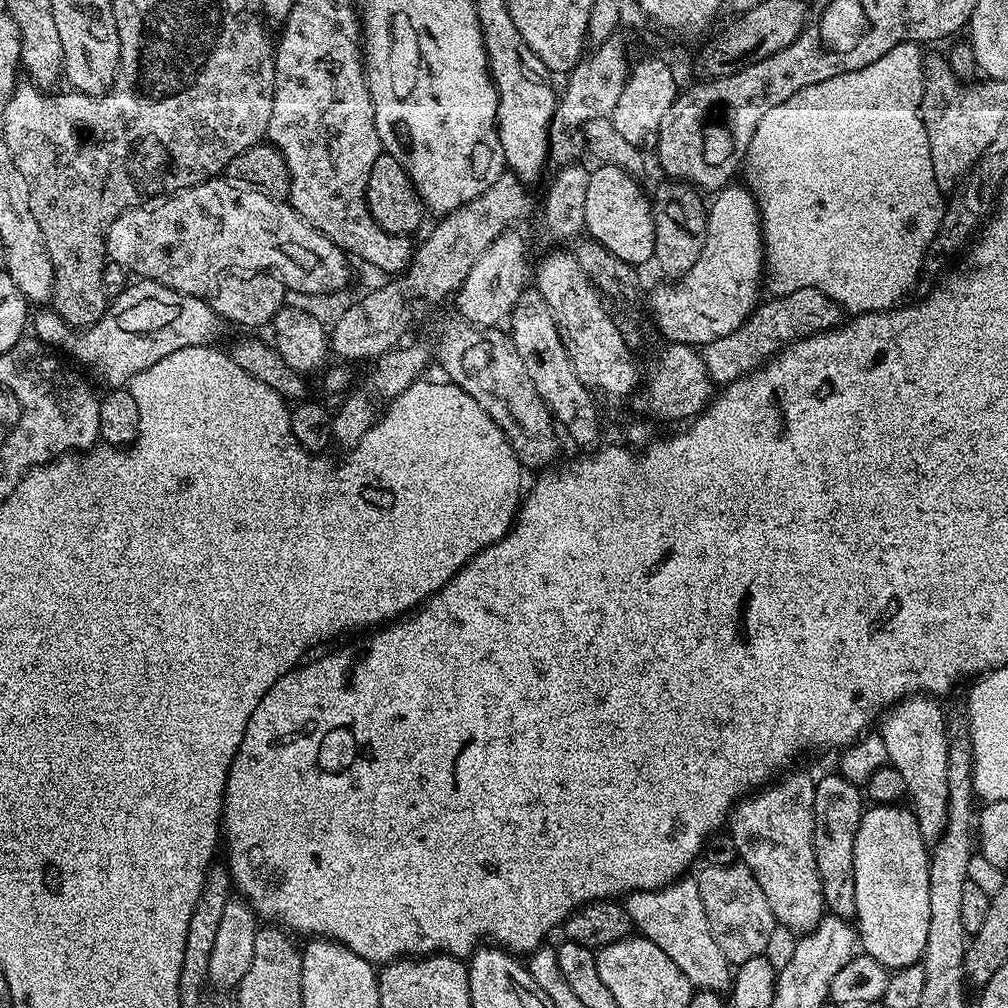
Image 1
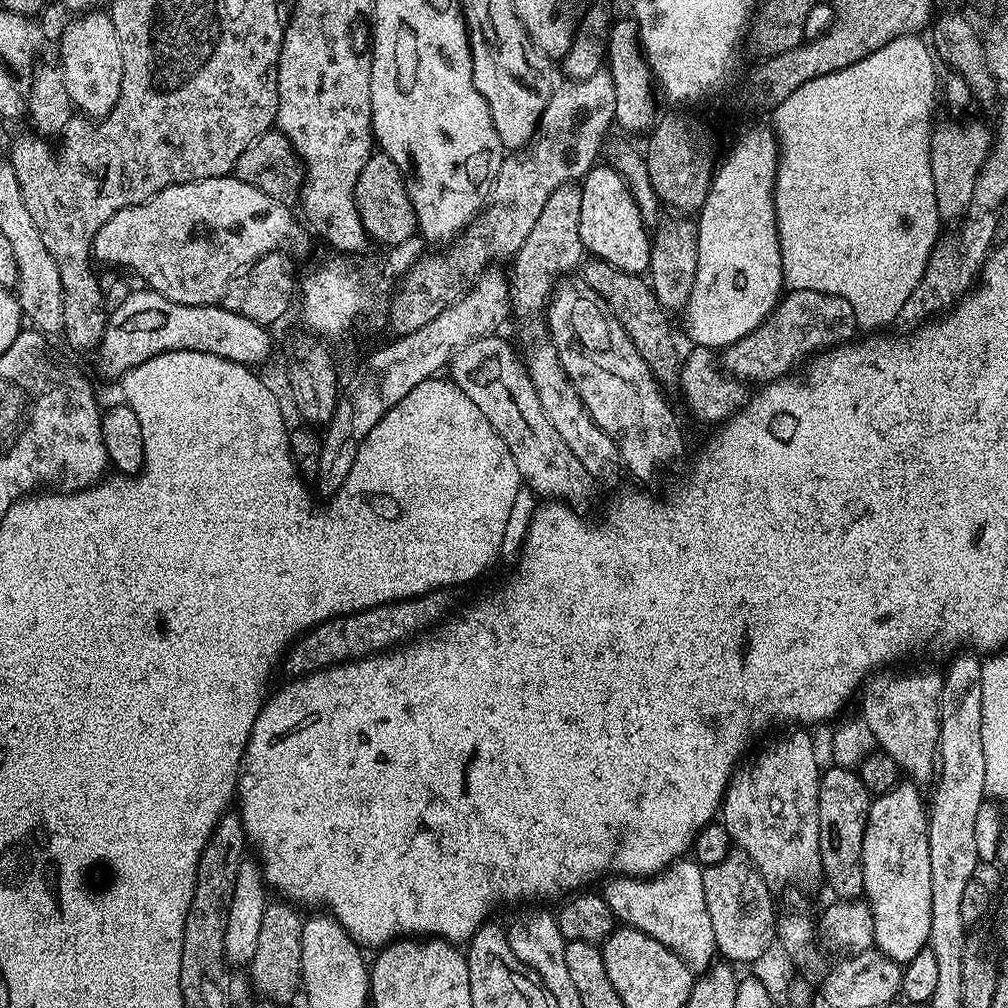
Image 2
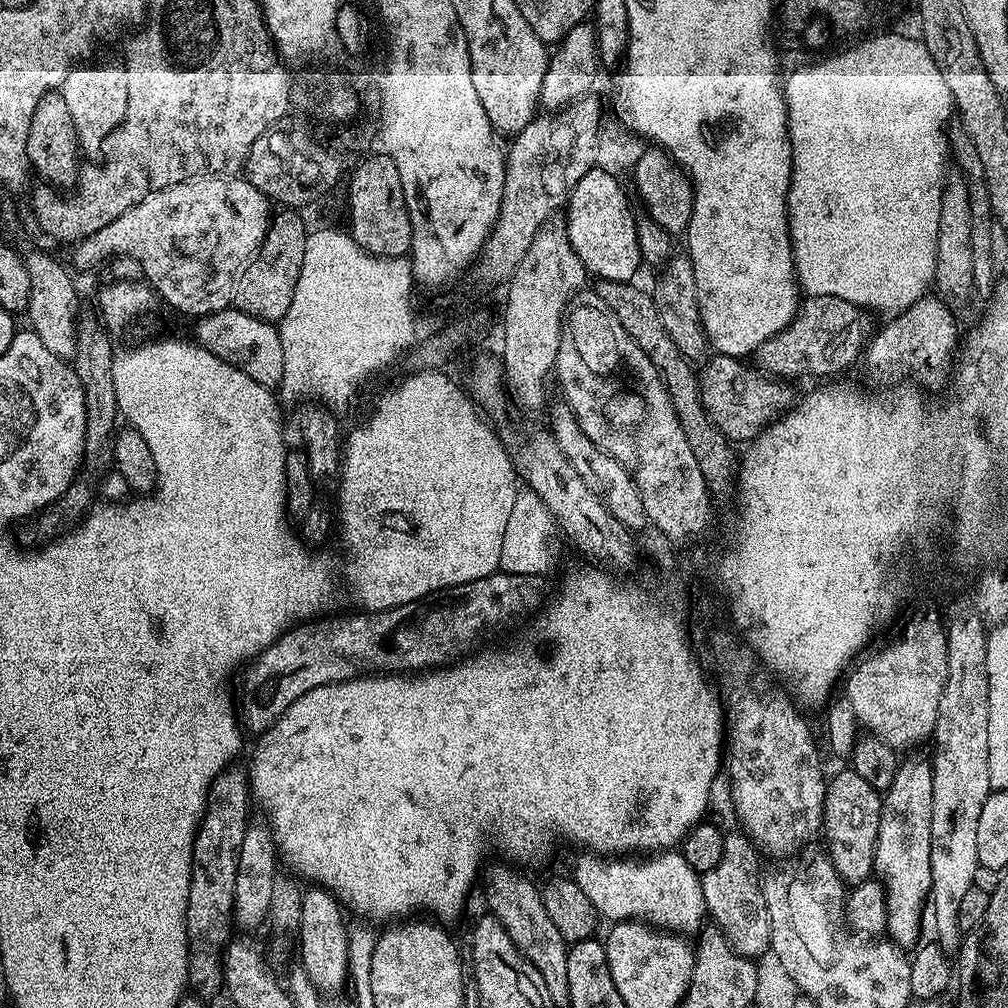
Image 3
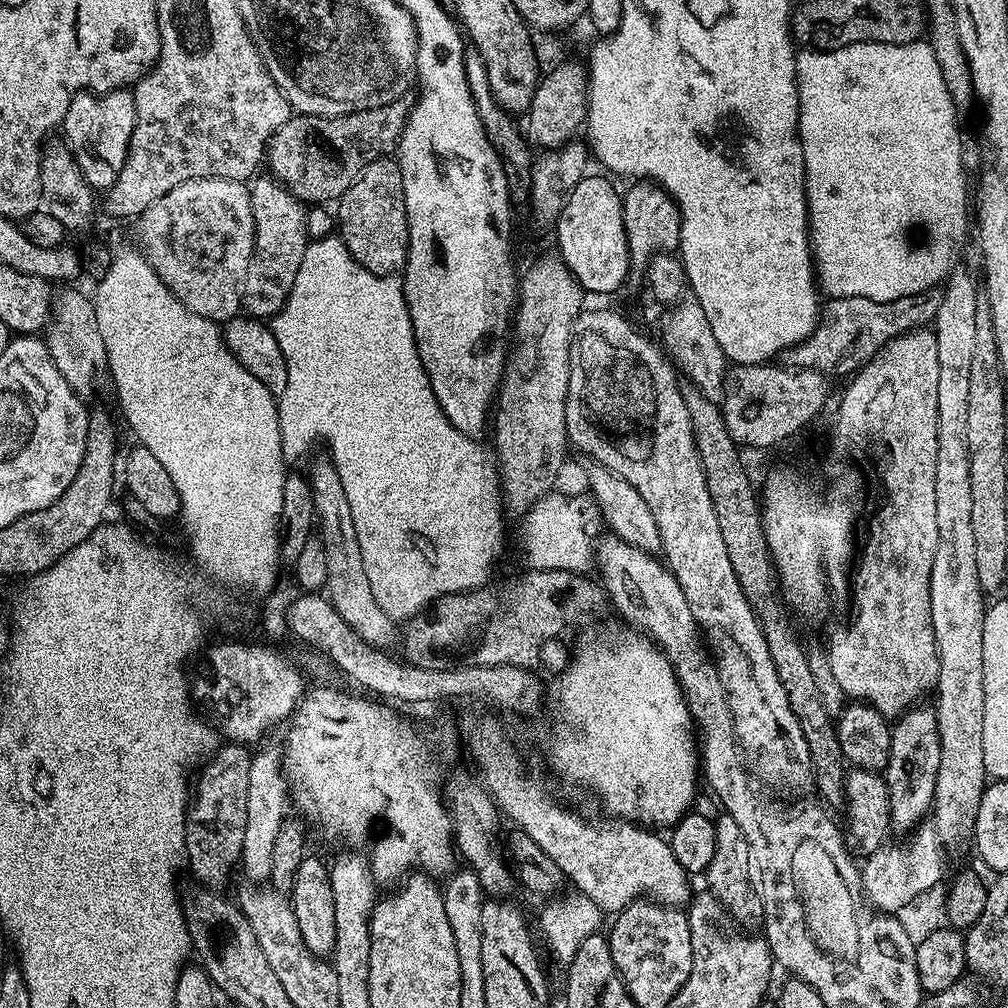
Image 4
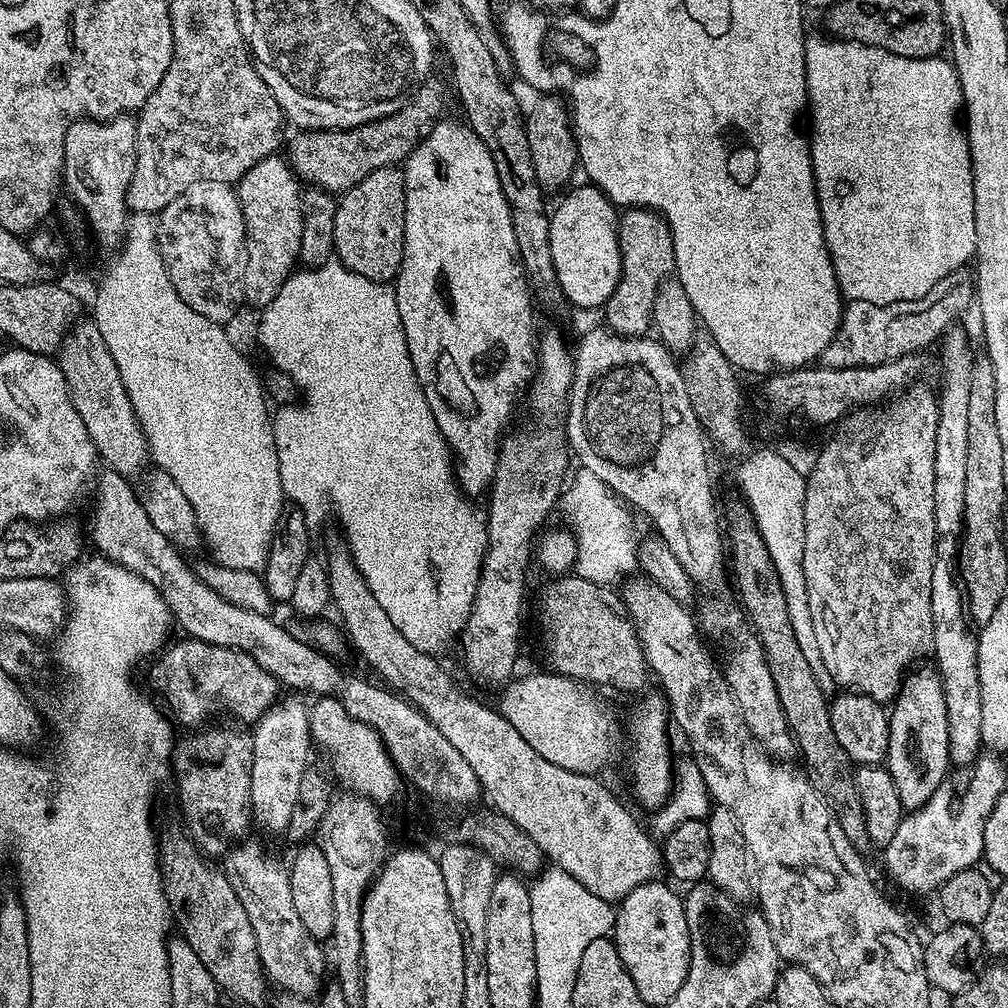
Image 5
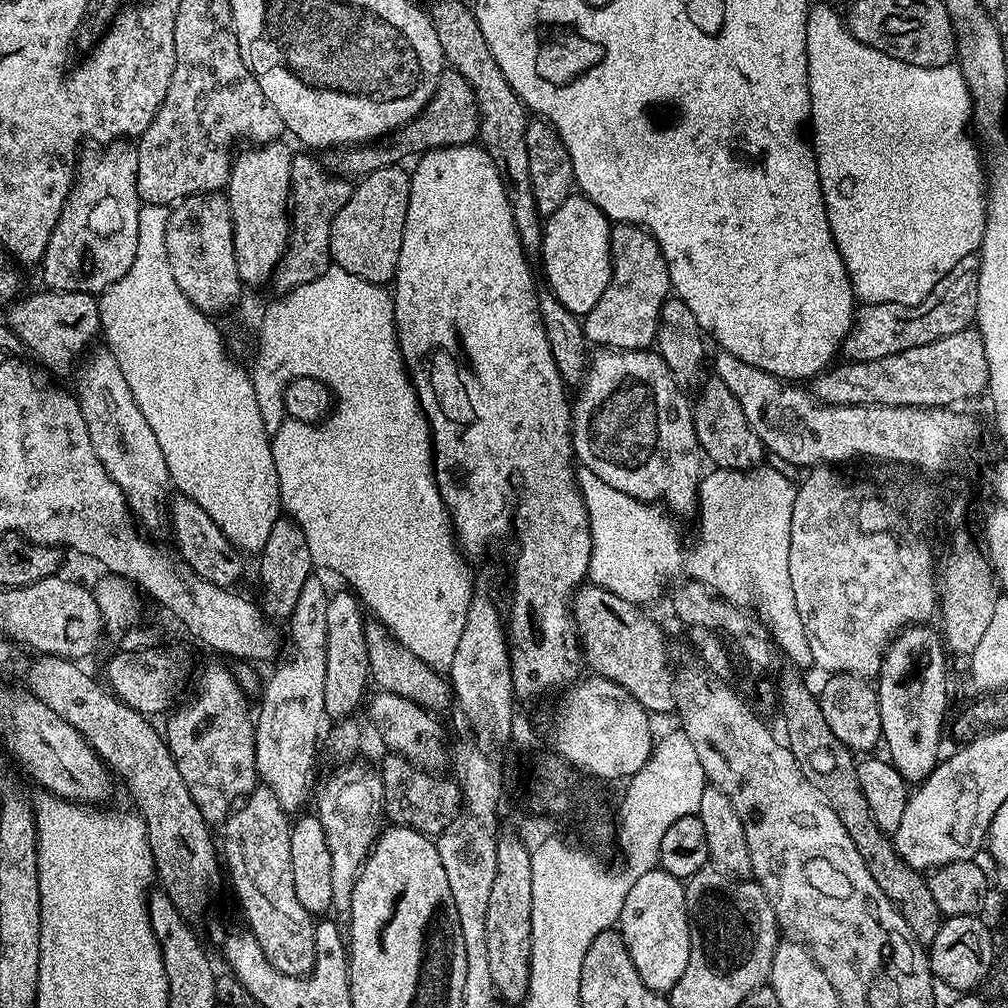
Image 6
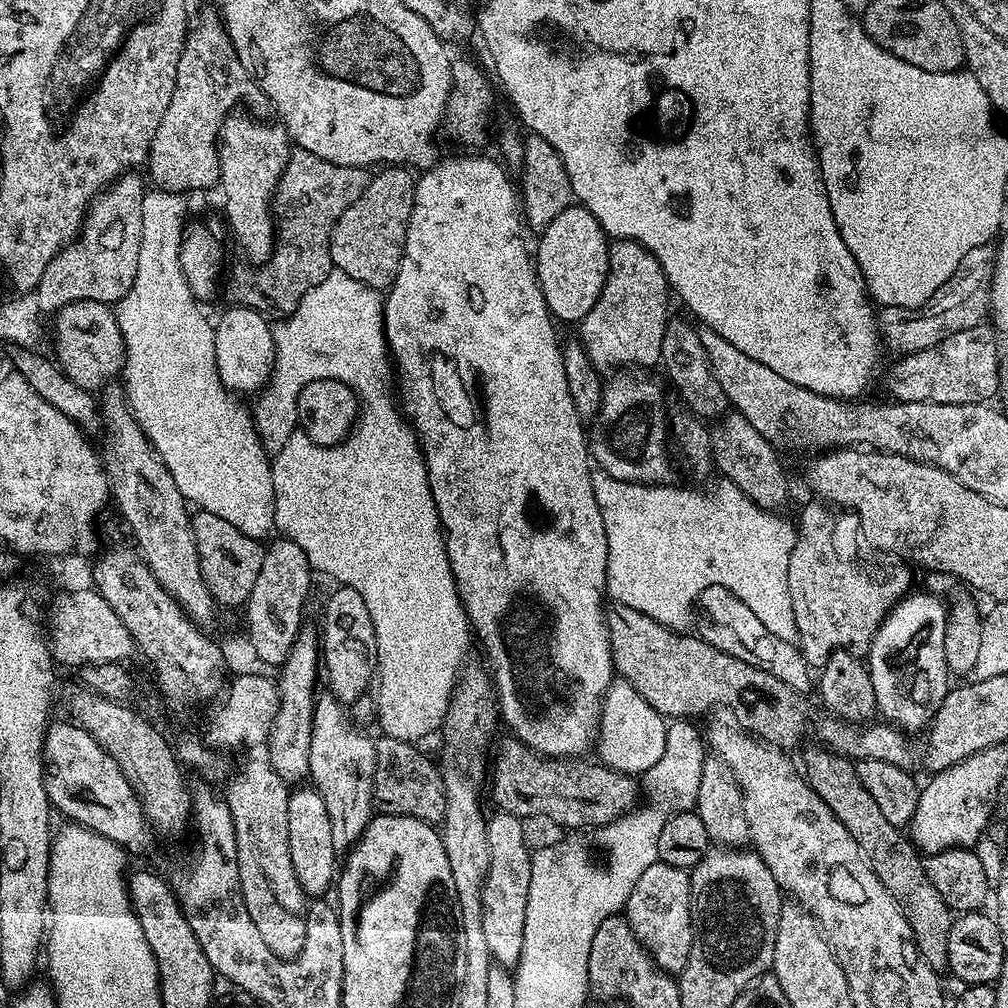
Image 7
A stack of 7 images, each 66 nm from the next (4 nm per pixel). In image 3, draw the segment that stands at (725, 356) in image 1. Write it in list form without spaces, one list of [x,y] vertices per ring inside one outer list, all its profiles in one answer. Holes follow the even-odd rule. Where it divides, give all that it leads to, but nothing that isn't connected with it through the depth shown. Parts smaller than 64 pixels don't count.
[[[808,296],[807,299],[801,303],[800,308],[796,311],[796,316],[792,320],[788,327],[783,328],[778,334],[774,334],[774,338],[770,338],[766,342],[762,342],[762,346],[756,353],[754,353],[754,364],[755,367],[759,368],[760,371],[768,373],[769,376],[775,376],[777,378],[792,378],[788,376],[828,376],[824,378],[836,378],[839,372],[844,372],[848,367],[851,366],[855,360],[861,359],[862,353],[865,351],[866,345],[873,335],[874,327],[870,321],[869,313],[863,308],[859,308],[854,302],[846,302],[846,298],[834,298],[833,296]]]

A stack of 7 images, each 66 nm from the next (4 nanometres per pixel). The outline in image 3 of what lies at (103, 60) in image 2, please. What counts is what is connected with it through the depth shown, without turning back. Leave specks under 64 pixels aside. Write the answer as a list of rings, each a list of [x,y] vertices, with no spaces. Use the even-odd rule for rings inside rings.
[[[119,63],[91,64],[71,68],[58,91],[70,110],[70,122],[74,122],[79,151],[85,157],[96,158],[105,151],[113,130],[124,121],[128,103],[123,67]]]

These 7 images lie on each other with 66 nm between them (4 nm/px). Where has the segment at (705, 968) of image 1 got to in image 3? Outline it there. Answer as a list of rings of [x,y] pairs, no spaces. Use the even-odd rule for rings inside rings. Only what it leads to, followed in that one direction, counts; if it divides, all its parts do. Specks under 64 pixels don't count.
[[[584,850],[579,854],[581,856],[573,862],[570,875],[582,890],[582,894],[590,898],[590,902],[603,919],[605,916],[608,922],[619,922],[629,918],[639,918],[673,934],[688,934],[684,932],[696,934],[701,931],[705,923],[703,920],[706,920],[702,876],[692,869],[690,862],[686,862],[686,858],[679,850],[661,850],[655,854],[645,855],[643,858],[609,858],[607,855],[597,854],[591,850]]]

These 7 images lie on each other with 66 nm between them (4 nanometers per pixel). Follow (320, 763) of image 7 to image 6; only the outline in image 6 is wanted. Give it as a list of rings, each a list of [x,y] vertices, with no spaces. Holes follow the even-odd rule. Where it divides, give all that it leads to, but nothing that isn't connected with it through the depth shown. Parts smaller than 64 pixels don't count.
[[[362,762],[333,767],[330,772],[317,794],[315,791],[314,814],[322,822],[322,830],[326,830],[326,846],[330,846],[330,882],[334,886],[331,911],[344,918],[350,910],[352,891],[360,871],[386,827],[383,780],[375,767],[367,768]]]

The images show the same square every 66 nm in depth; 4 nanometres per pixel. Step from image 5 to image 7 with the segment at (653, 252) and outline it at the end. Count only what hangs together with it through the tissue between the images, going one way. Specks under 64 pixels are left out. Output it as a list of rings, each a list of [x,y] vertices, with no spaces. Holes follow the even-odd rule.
[[[613,239],[608,245],[608,273],[602,294],[598,294],[598,302],[590,306],[590,314],[586,314],[578,324],[578,339],[584,345],[592,365],[601,370],[648,370],[644,368],[657,367],[660,364],[662,334],[670,319],[668,296],[668,279],[658,258],[654,258],[654,254],[650,254],[650,250],[636,240]]]

